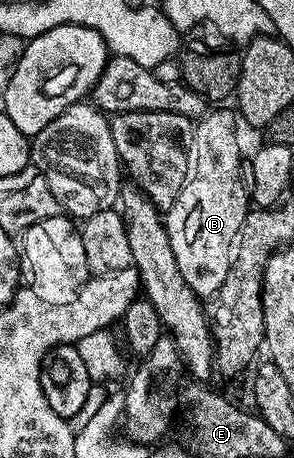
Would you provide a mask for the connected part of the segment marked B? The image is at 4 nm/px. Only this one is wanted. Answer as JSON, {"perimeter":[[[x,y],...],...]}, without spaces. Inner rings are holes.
{"perimeter":[[[227,108],[208,109],[207,113],[194,123],[191,151],[187,153],[189,177],[181,188],[177,200],[165,214],[167,235],[173,248],[173,256],[177,256],[177,268],[181,268],[185,284],[193,288],[193,292],[200,300],[214,299],[221,284],[225,284],[225,276],[229,276],[231,267],[231,251],[235,248],[241,224],[249,209],[248,187],[244,183],[243,186],[239,183],[239,134],[235,131],[236,115],[231,115],[223,109]]]}

